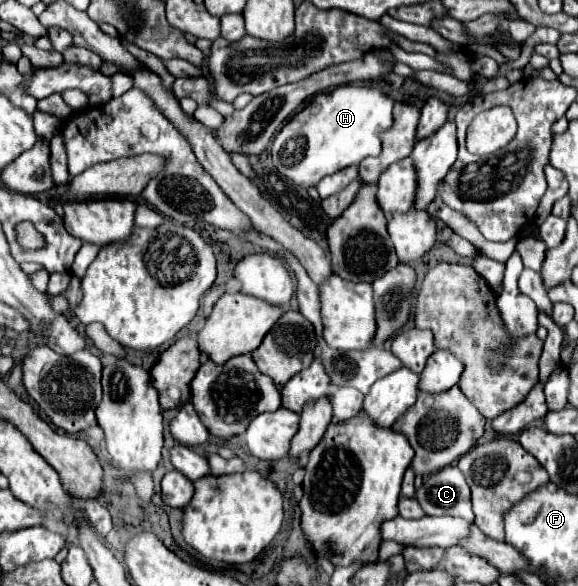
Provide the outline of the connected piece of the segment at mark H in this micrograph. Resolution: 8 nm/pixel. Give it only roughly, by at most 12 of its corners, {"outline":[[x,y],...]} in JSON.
{"outline":[[375,85],[319,93],[275,137],[297,185],[381,151],[395,99]]}

